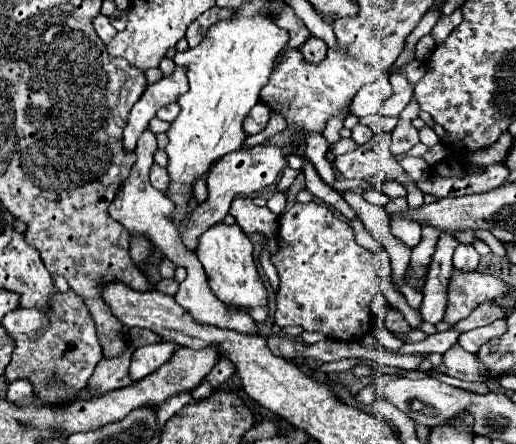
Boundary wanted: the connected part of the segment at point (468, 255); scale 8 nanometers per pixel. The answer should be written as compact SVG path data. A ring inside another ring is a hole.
M458 244L454 252L454 268L460 272L474 272L478 268L480 254L470 244Z

